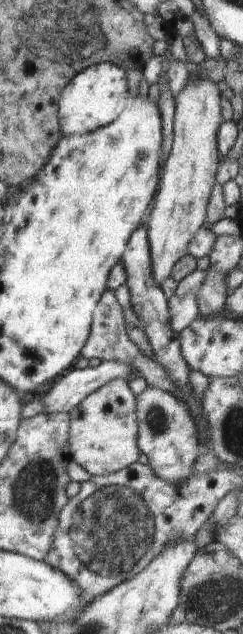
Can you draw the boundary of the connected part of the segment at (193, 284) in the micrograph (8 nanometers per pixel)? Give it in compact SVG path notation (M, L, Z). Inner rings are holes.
M194 269L178 283L174 294L168 299L169 325L177 335L199 316L196 293L200 290L199 286L204 282L206 273L207 271Z

